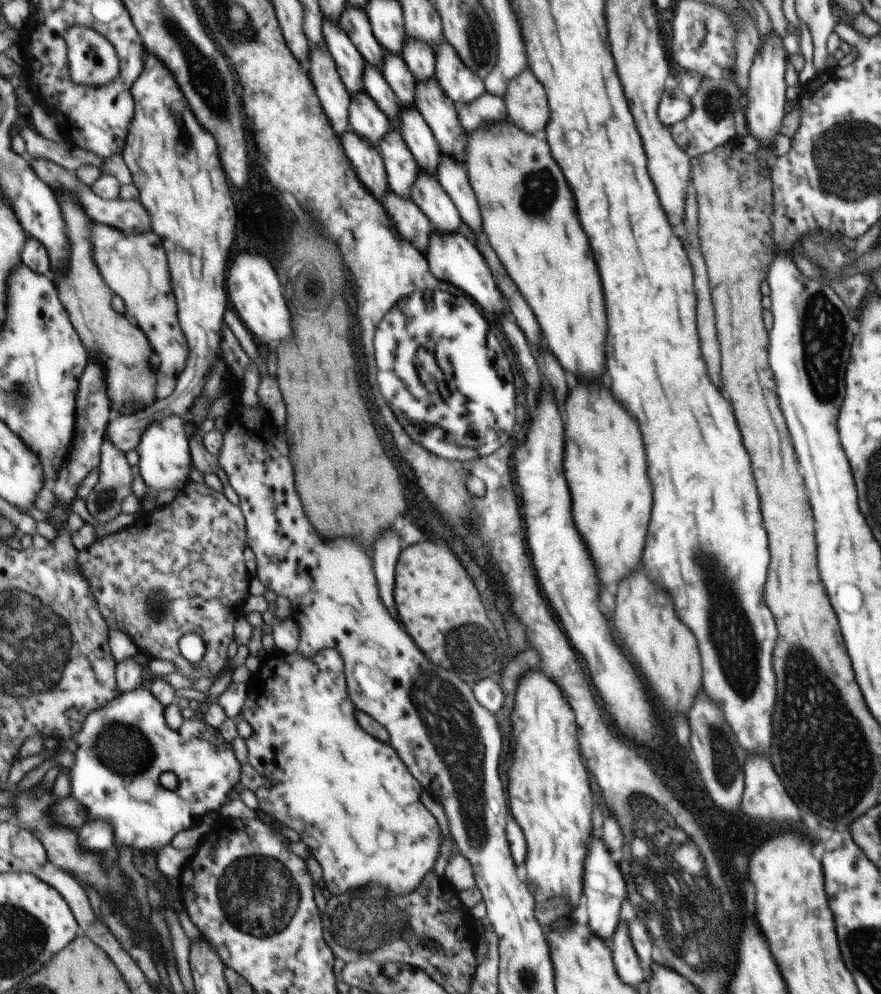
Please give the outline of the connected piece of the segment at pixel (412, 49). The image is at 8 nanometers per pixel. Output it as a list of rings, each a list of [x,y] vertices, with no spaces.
[[[405,34],[400,55],[418,83],[434,76],[434,50],[425,42]]]

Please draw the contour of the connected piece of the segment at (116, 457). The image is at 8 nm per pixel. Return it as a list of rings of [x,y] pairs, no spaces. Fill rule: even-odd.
[[[111,439],[102,444],[100,481],[87,498],[89,512],[102,523],[123,512],[123,500],[133,492],[133,468]]]

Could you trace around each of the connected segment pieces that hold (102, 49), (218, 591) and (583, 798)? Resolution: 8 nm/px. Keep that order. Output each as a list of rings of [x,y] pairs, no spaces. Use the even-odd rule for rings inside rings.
[[[73,25],[66,32],[69,48],[71,78],[80,85],[103,87],[110,85],[122,74],[122,60],[115,45],[99,31],[81,25]]]
[[[189,482],[188,485],[178,492],[177,498],[168,505],[163,505],[158,509],[153,509],[135,521],[128,527],[124,527],[119,531],[104,535],[97,538],[95,542],[78,552],[78,567],[81,574],[89,581],[90,587],[96,596],[96,600],[100,606],[100,611],[105,620],[113,630],[121,629],[128,634],[133,642],[138,646],[141,652],[149,655],[149,659],[157,659],[158,661],[167,661],[176,666],[176,670],[181,672],[183,676],[191,680],[199,680],[199,678],[216,678],[216,676],[227,668],[229,660],[229,644],[236,640],[235,623],[243,616],[245,610],[245,600],[249,595],[249,581],[251,577],[249,570],[245,566],[245,548],[248,546],[248,526],[246,514],[239,505],[233,504],[227,500],[227,496],[221,492],[216,492],[213,488],[205,484],[196,484]],[[189,633],[200,634],[205,641],[206,655],[203,660],[198,663],[192,663],[185,655],[182,654],[179,641],[183,636]]]
[[[527,672],[517,682],[511,726],[515,750],[507,774],[511,784],[510,811],[517,824],[521,824],[527,840],[527,870],[522,873],[537,893],[547,896],[547,904],[535,903],[533,917],[542,925],[543,932],[548,933],[553,922],[569,916],[569,902],[575,906],[581,896],[581,862],[585,840],[591,832],[589,776],[575,740],[573,712],[559,688],[543,672]],[[553,896],[563,898],[553,902]]]

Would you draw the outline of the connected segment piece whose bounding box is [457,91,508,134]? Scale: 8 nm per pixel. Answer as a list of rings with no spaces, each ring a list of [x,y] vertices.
[[[485,91],[481,96],[457,107],[458,120],[469,134],[481,125],[508,119],[506,108],[501,97],[493,96]]]

